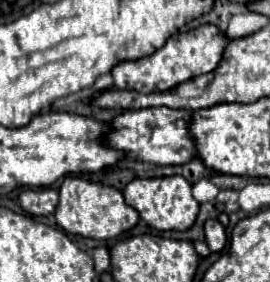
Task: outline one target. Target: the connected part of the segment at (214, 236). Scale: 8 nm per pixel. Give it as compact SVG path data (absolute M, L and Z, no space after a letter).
M208 219L204 223L204 237L210 251L222 251L226 245L226 233L224 227L216 219Z

